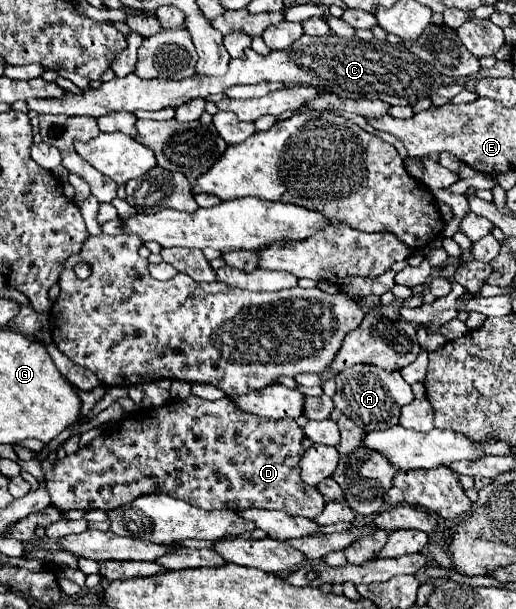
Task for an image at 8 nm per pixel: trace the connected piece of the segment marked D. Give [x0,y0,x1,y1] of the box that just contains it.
[45,396,321,518]

